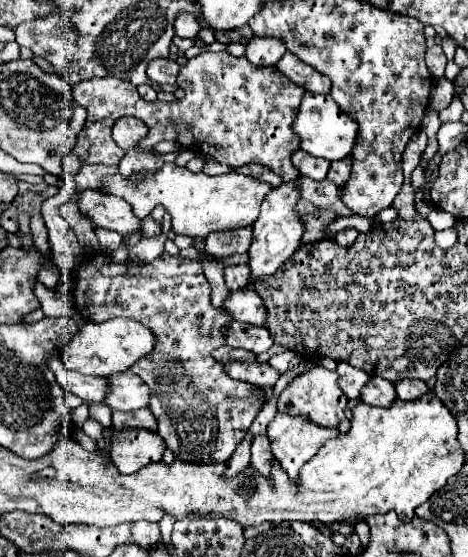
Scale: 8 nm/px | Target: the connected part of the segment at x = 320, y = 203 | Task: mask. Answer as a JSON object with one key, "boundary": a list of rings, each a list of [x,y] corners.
{"boundary":[[[299,177],[297,183],[299,183],[301,199],[311,201],[315,207],[333,207],[343,217],[351,215],[351,211],[341,203],[337,189],[335,189],[335,185],[331,185],[331,181],[327,181],[327,179],[325,181],[311,181],[307,177]]]}

